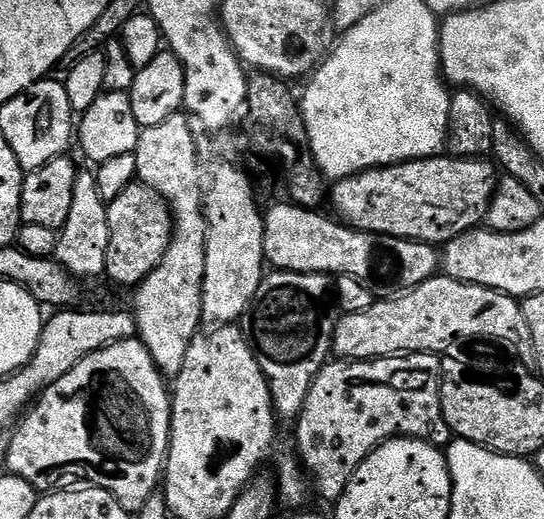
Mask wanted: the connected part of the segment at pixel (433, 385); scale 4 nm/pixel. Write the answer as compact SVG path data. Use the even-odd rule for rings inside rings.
M433 354L328 361L322 372L313 380L309 396L305 396L303 411L297 419L299 427L295 430L295 438L299 441L298 457L306 473L313 479L314 493L316 490L323 498L338 500L345 492L353 472L357 472L359 465L382 442L388 442L391 438L420 438L423 442L433 443L434 446L447 447L453 441L453 435L441 408L440 373L440 359Z

